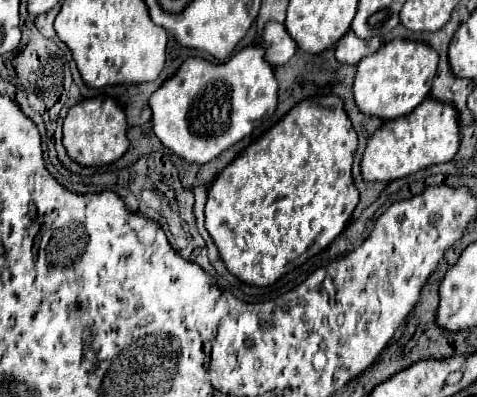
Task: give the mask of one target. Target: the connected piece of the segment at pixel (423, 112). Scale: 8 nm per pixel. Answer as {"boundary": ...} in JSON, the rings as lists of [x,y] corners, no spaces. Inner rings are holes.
{"boundary":[[[427,97],[411,115],[401,119],[391,119],[381,125],[379,131],[369,139],[363,159],[361,175],[365,181],[395,181],[407,175],[413,175],[421,169],[447,163],[459,151],[459,123],[455,107]]]}

